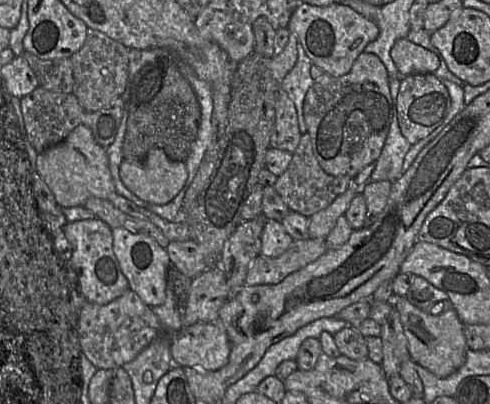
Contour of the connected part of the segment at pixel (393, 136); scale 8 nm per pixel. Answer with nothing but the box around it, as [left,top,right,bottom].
[370,78,411,183]

